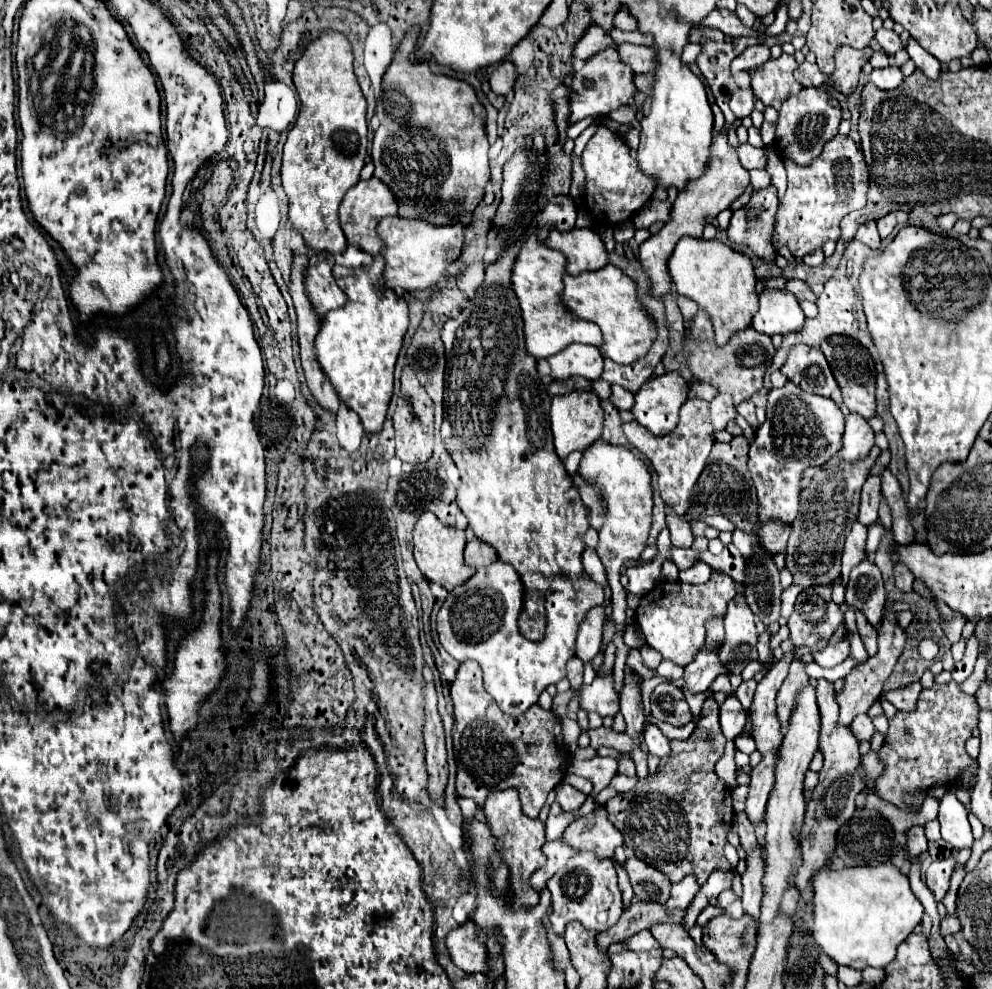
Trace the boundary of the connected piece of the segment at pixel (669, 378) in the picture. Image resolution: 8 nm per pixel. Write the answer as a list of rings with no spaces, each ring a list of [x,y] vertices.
[[[680,372],[652,376],[634,394],[634,420],[656,436],[664,436],[676,428],[678,410],[686,402],[688,382]]]

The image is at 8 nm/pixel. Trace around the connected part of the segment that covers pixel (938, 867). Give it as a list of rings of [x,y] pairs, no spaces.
[[[942,858],[942,860],[934,860],[934,862],[926,868],[926,872],[924,872],[924,880],[926,880],[928,888],[934,892],[934,896],[936,896],[938,902],[940,902],[940,900],[944,898],[944,894],[948,892],[952,868],[954,868],[954,860],[952,860],[952,858]]]

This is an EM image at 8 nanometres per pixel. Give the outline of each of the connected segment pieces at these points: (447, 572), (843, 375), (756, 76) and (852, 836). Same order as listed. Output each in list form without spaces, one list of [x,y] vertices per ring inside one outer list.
[[[424,512],[414,526],[414,542],[412,544],[414,544],[416,564],[428,582],[434,582],[450,592],[456,586],[462,586],[464,582],[468,582],[472,578],[474,570],[468,570],[468,566],[464,566],[464,558],[462,558],[462,552],[466,546],[464,530],[446,526],[432,512]]]
[[[842,336],[826,338],[820,350],[824,352],[834,372],[834,378],[844,396],[844,404],[866,404],[870,374],[872,384],[876,384],[874,362],[868,350],[860,346],[860,342]]]
[[[782,54],[776,60],[768,60],[756,72],[752,72],[752,90],[754,96],[764,102],[764,106],[780,108],[782,102],[802,90],[802,86],[794,80],[792,72],[796,70],[796,60],[790,54]]]
[[[860,810],[852,816],[852,822],[848,822],[848,826],[840,828],[836,856],[842,858],[846,866],[878,866],[888,862],[898,850],[900,844],[896,842],[892,826],[878,812]]]

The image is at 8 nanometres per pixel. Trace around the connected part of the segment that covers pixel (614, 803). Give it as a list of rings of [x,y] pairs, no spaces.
[[[706,698],[692,736],[682,742],[672,740],[670,742],[672,752],[660,760],[660,766],[654,774],[638,780],[638,784],[632,790],[618,794],[606,802],[608,816],[616,824],[616,828],[622,832],[624,844],[634,850],[636,858],[664,872],[670,878],[670,882],[680,882],[686,874],[692,874],[696,876],[700,884],[704,884],[714,870],[722,870],[722,872],[730,870],[730,864],[724,858],[722,850],[726,844],[728,830],[734,822],[734,808],[732,808],[732,798],[728,802],[730,794],[726,786],[714,774],[714,764],[724,752],[724,742],[726,738],[718,724],[718,704],[714,702],[714,698]]]

